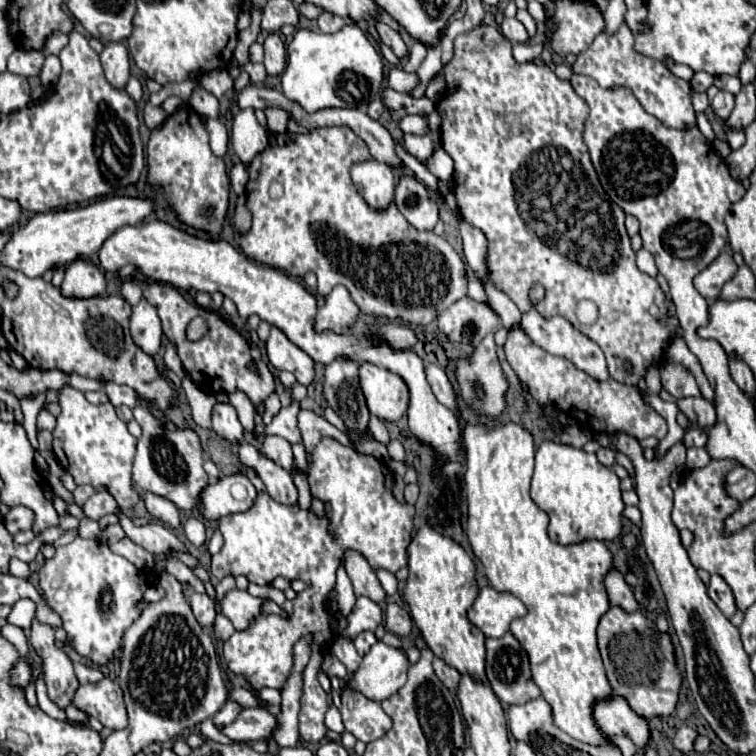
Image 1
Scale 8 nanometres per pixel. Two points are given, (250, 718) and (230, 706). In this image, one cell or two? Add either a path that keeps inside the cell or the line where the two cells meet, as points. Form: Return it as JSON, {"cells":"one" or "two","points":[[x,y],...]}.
{"cells":"two","points":[[221,730],[223,727],[226,727],[227,725],[233,723],[233,721],[237,719],[237,717],[241,714],[241,711],[243,711],[244,709]]}

